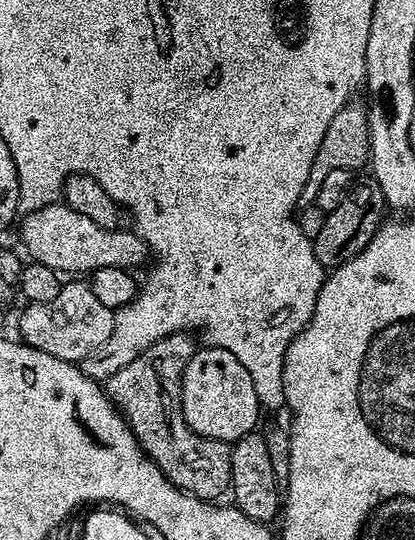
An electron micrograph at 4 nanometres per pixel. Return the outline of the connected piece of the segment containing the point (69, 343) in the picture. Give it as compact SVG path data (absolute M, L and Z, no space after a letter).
M80 281L65 282L54 301L28 303L20 315L19 338L29 347L50 353L50 357L79 364L107 341L116 317L114 312L106 309L106 305L102 305L102 301L98 301L87 282L76 282Z

